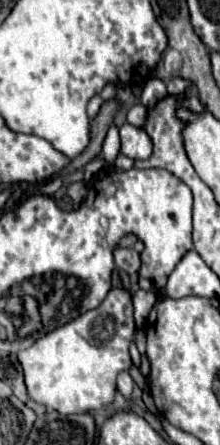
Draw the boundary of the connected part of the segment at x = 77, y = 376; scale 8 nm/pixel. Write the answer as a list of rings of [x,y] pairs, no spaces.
[[[113,287],[97,309],[53,329],[29,349],[19,351],[29,397],[59,413],[87,413],[113,403],[115,379],[131,367],[129,345],[135,335],[133,299],[127,289]]]

